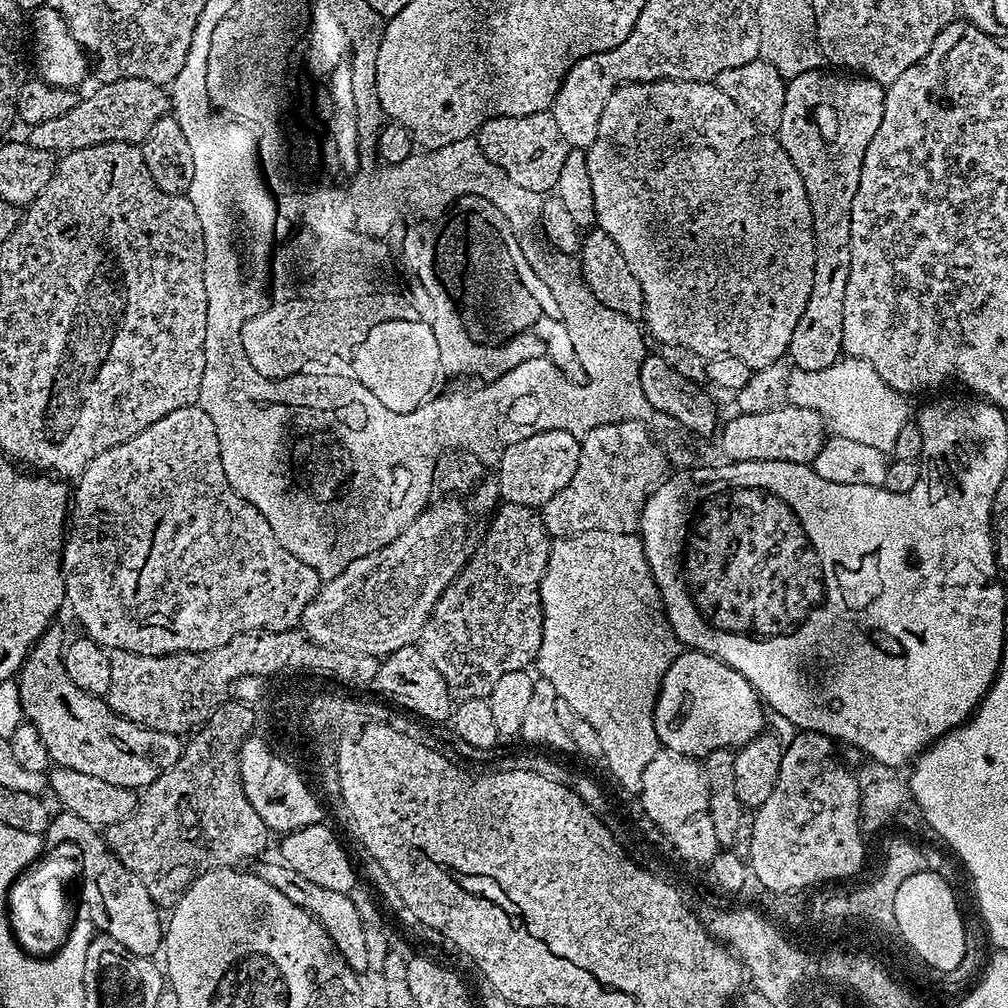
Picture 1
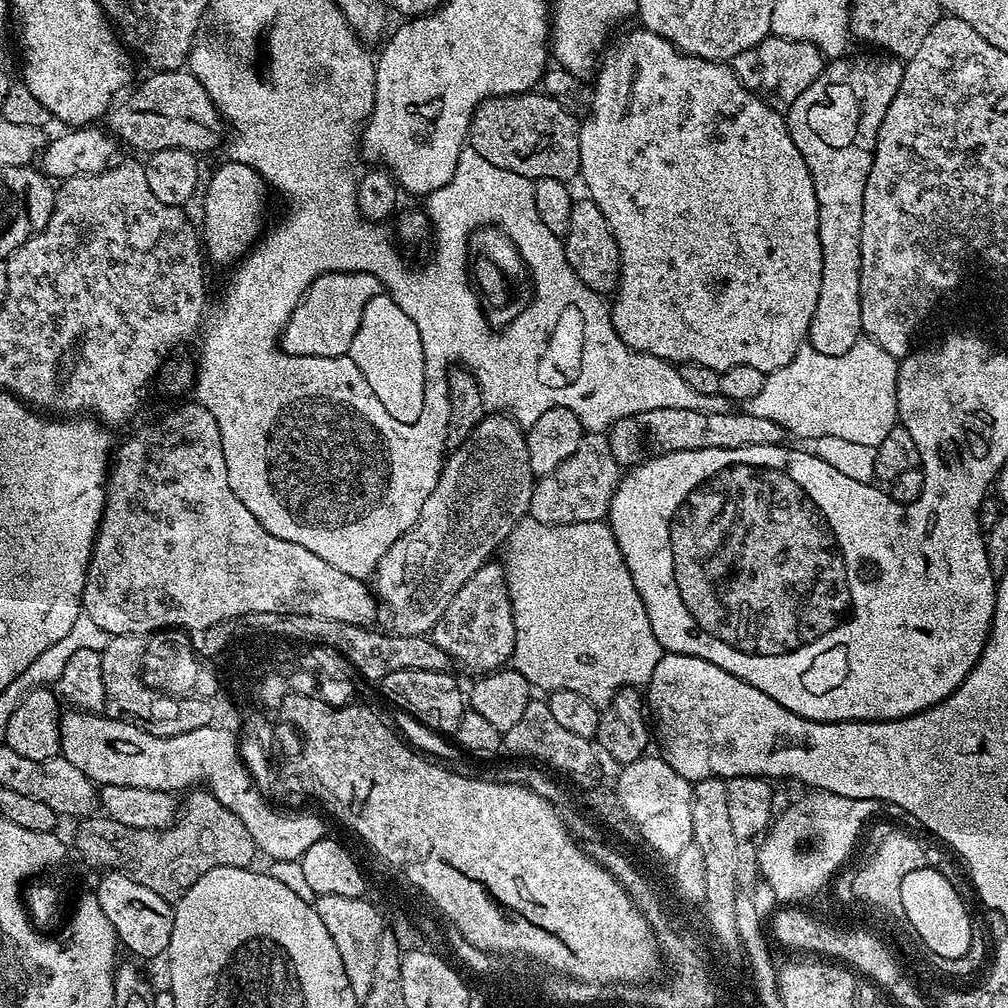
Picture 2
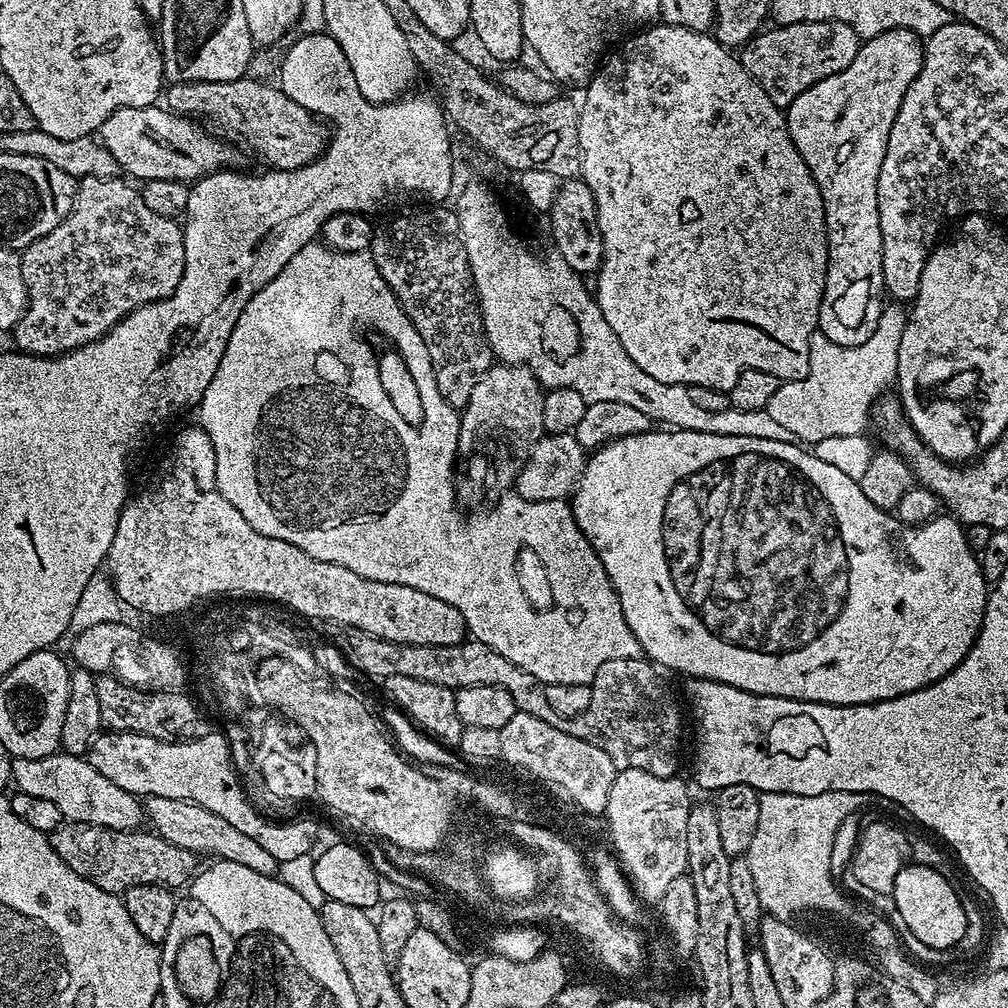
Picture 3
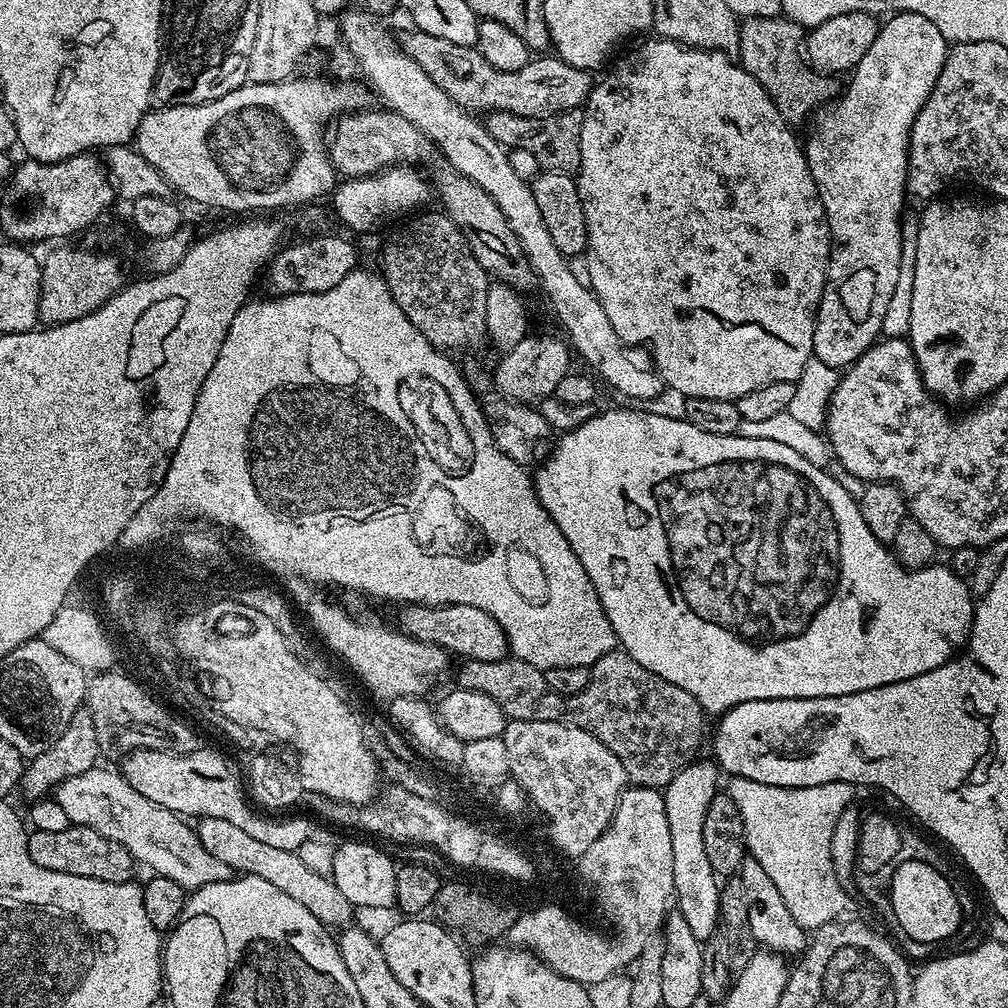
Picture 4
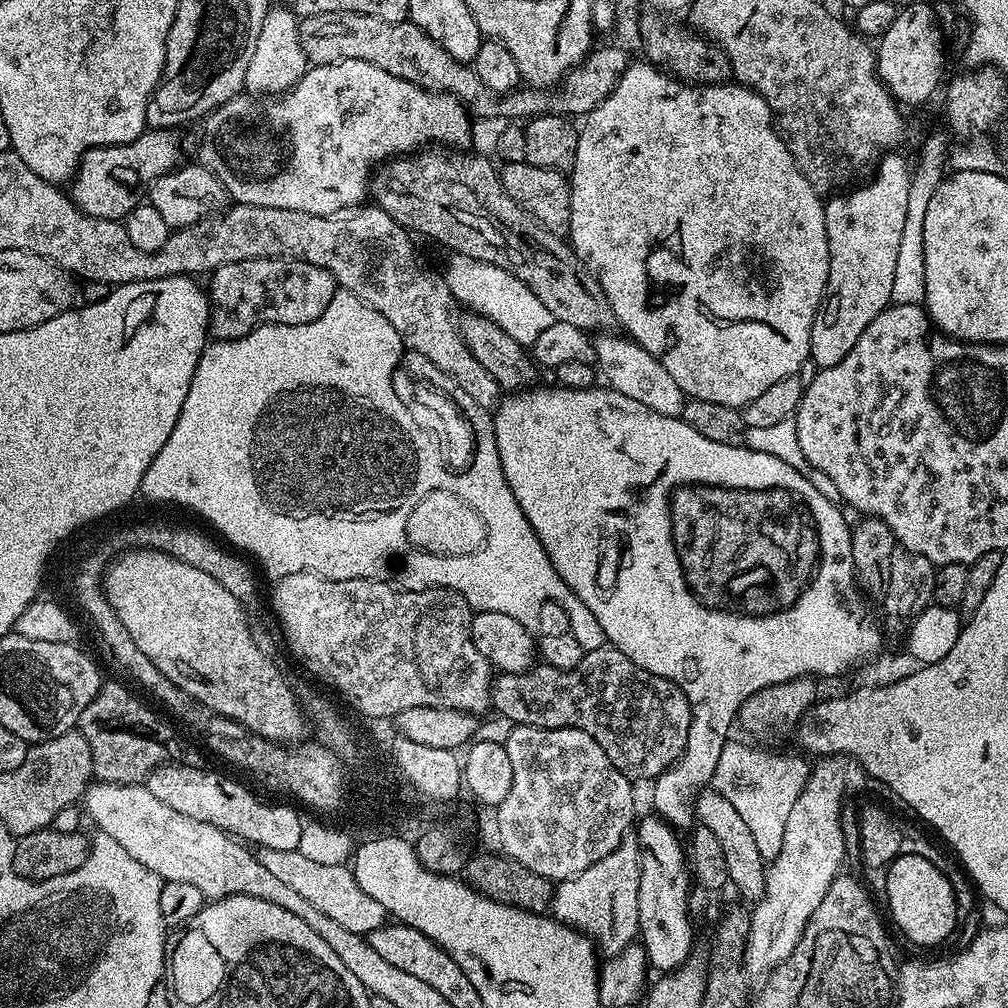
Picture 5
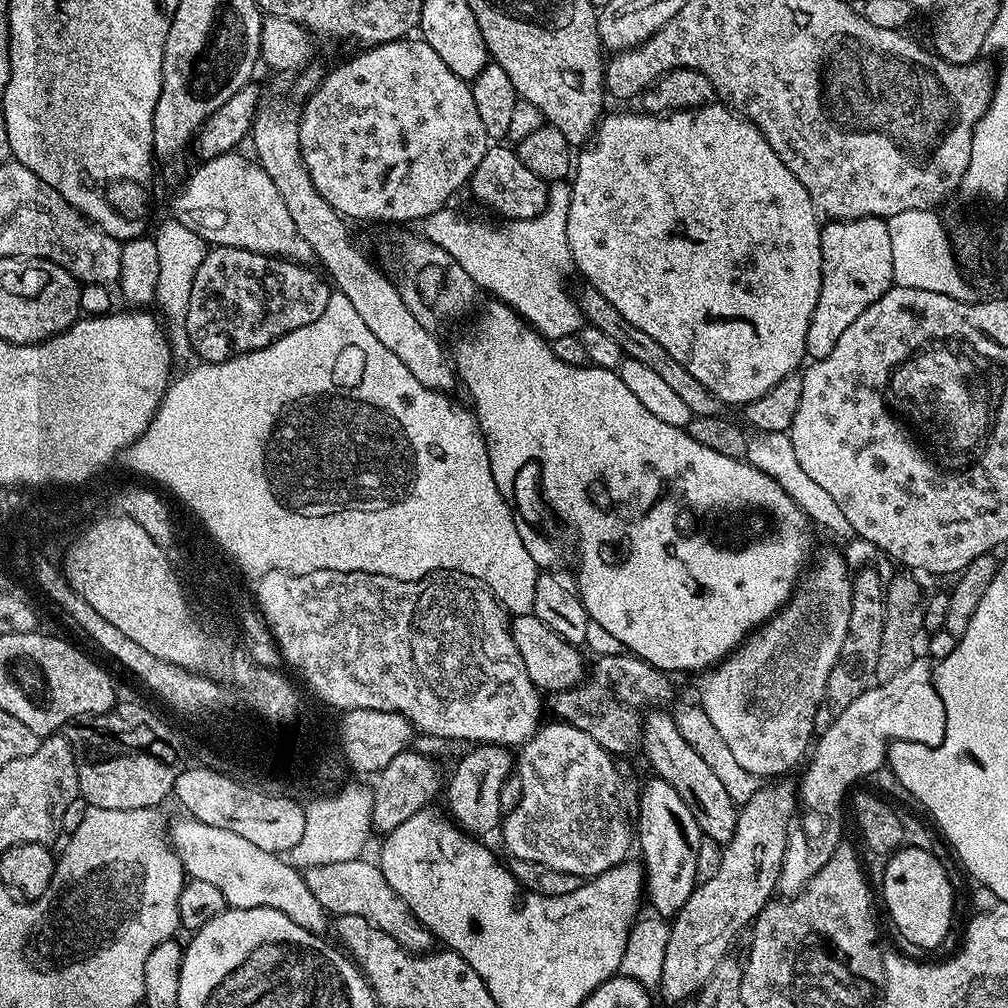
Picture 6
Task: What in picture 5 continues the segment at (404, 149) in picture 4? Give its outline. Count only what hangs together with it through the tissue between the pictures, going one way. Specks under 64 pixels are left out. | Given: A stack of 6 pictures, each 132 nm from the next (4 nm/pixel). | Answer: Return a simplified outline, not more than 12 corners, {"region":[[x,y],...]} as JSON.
{"region":[[429,146],[385,160],[375,207],[512,272],[553,320],[616,315],[497,165]]}

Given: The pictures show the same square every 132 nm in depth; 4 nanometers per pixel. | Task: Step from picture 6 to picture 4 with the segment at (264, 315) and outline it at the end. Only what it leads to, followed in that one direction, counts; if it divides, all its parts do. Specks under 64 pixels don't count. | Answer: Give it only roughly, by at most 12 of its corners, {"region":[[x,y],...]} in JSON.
{"region":[[320,234],[279,249],[277,295],[324,293],[357,269],[356,248]]}

